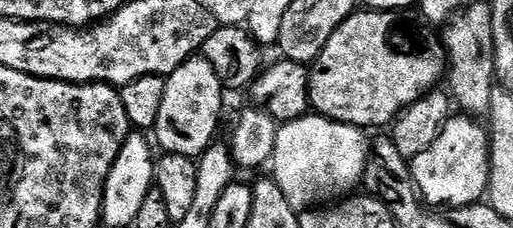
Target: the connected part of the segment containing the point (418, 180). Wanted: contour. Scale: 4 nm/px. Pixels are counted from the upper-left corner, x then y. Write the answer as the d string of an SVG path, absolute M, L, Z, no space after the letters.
M450 116L425 152L411 159L411 181L430 208L476 206L489 188L490 132L473 116Z

